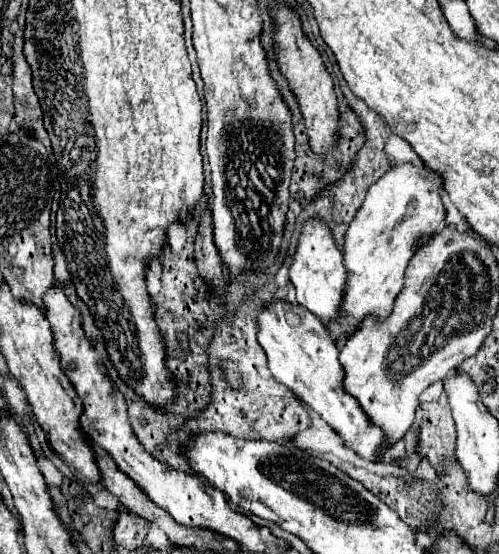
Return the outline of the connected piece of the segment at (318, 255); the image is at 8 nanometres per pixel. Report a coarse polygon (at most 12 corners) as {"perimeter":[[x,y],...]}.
{"perimeter":[[325,223],[303,225],[289,277],[323,325],[341,317],[347,269]]}

